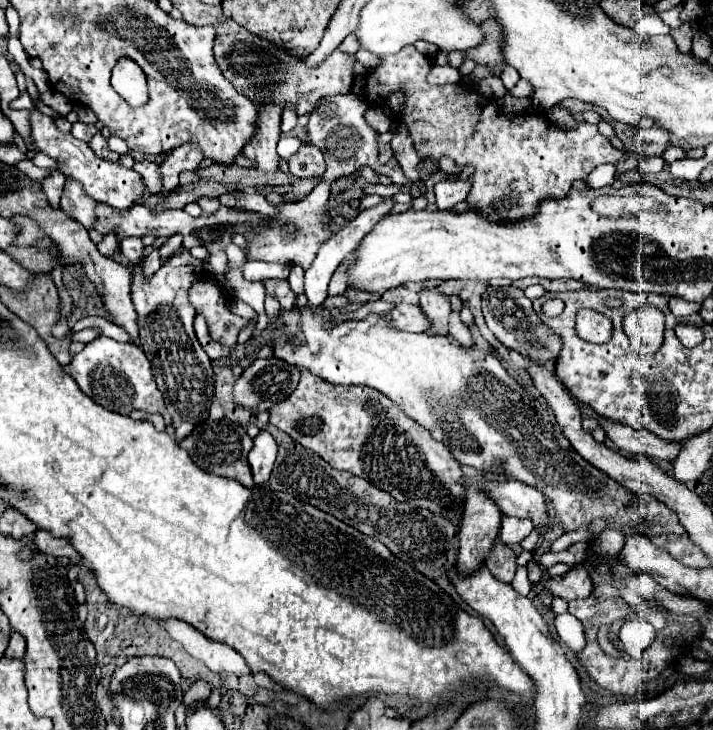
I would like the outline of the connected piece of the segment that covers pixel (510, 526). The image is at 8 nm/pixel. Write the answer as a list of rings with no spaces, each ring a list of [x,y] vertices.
[[[505,517],[501,521],[501,539],[507,545],[521,543],[529,533],[533,531],[533,523],[529,519],[517,519],[517,517]]]

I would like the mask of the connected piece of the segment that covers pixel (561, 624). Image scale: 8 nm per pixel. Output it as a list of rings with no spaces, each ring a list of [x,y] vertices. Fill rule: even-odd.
[[[567,613],[567,619],[555,619],[555,629],[559,639],[573,649],[575,653],[579,653],[585,647],[585,637],[583,637],[583,625],[571,615]]]

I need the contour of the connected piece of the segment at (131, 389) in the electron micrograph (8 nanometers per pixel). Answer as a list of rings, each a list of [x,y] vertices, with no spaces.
[[[101,337],[101,341],[91,341],[81,353],[73,355],[69,367],[69,373],[77,381],[79,389],[109,411],[117,411],[121,415],[129,415],[133,409],[147,413],[165,411],[161,391],[157,391],[153,379],[151,363],[147,361],[145,353],[133,343],[117,343],[109,337]]]

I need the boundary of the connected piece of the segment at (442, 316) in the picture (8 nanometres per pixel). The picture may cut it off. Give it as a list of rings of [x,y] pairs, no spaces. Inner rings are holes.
[[[421,287],[419,297],[421,297],[421,309],[425,309],[427,317],[433,321],[433,333],[447,335],[449,307],[451,307],[447,295],[439,293],[437,287]]]

